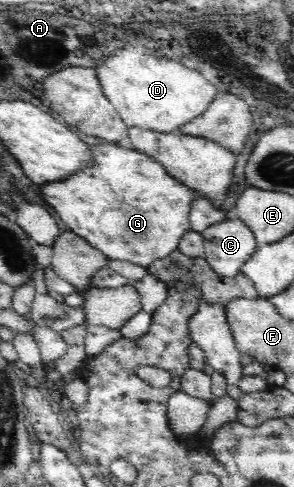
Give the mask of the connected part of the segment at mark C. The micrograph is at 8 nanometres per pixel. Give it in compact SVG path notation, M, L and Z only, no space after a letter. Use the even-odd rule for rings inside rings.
M232 215L201 233L205 242L203 256L218 274L226 277L240 274L242 265L258 246L252 229Z

